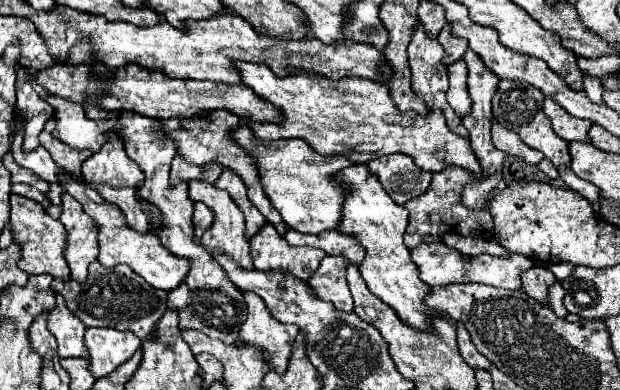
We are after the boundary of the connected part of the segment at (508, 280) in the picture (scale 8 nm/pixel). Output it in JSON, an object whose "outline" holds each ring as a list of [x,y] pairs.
{"outline":[[[443,242],[421,244],[421,246],[413,248],[411,250],[411,260],[419,268],[419,278],[429,286],[445,286],[445,284],[459,284],[459,282],[479,282],[479,284],[489,284],[489,286],[507,288],[507,290],[519,290],[521,288],[521,274],[533,266],[533,260],[525,258],[521,254],[465,256],[465,254],[445,246]]]}

